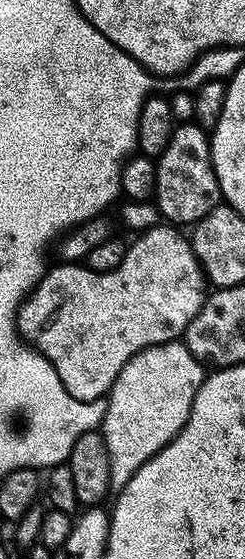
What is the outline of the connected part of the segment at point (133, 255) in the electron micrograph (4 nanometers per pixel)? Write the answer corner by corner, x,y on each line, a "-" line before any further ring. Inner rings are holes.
158,225
149,231
140,232
135,238
137,240
134,243
130,242
126,246
125,256
121,264
107,273
95,273
91,268
76,263
62,262
60,264
61,267
50,266
40,283
33,288
33,292
29,295
28,299
21,304
21,310
18,312
18,330
32,346
36,347
42,355
46,355
53,362
54,367
57,368
59,377
67,381
71,397
79,397
79,401
95,401
96,399
106,398
111,385
115,381
115,377
119,377
123,365
127,365
127,361
131,361
131,357
135,357
135,353
139,353
148,347
154,347
160,343
172,343
180,340
184,336
189,322
197,316
199,309
205,304
207,298
207,290
205,291
205,287
207,288
205,272
202,271
199,261
195,257
192,242
186,236
184,239
177,231
180,230
173,225

